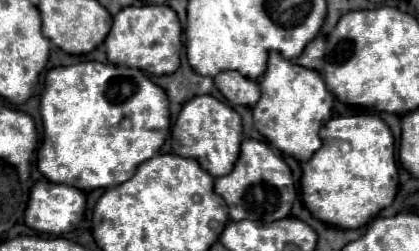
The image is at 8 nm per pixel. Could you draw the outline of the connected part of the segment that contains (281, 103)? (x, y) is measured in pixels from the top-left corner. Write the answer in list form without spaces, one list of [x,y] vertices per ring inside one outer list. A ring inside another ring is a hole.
[[[271,51],[267,71],[259,79],[261,99],[253,107],[255,129],[269,141],[269,145],[297,161],[309,161],[311,155],[321,147],[319,129],[331,119],[331,91],[323,77],[307,67],[301,67],[281,53]]]

